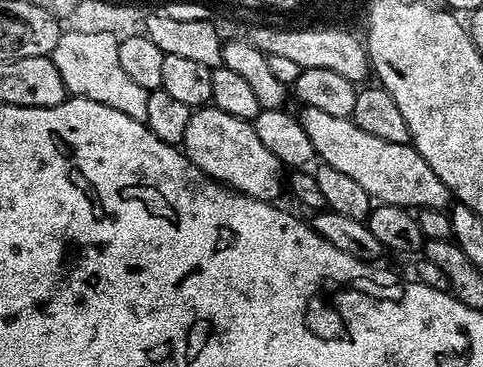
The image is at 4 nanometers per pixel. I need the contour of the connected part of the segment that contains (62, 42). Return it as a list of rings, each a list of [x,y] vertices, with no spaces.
[[[68,29],[61,34],[58,45],[52,50],[50,58],[54,61],[58,73],[62,73],[62,81],[66,85],[69,96],[110,105],[110,109],[118,109],[118,113],[126,113],[126,117],[143,121],[146,117],[149,91],[142,89],[142,85],[138,85],[122,69],[122,61],[118,61],[119,48],[120,39],[110,33],[78,33]]]

